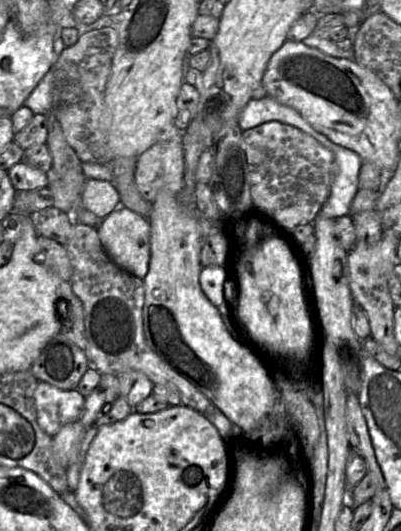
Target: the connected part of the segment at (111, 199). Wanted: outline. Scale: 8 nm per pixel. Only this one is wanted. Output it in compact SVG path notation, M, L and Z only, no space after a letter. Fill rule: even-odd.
M87 179L82 191L82 204L100 218L106 218L120 205L120 196L113 183Z

